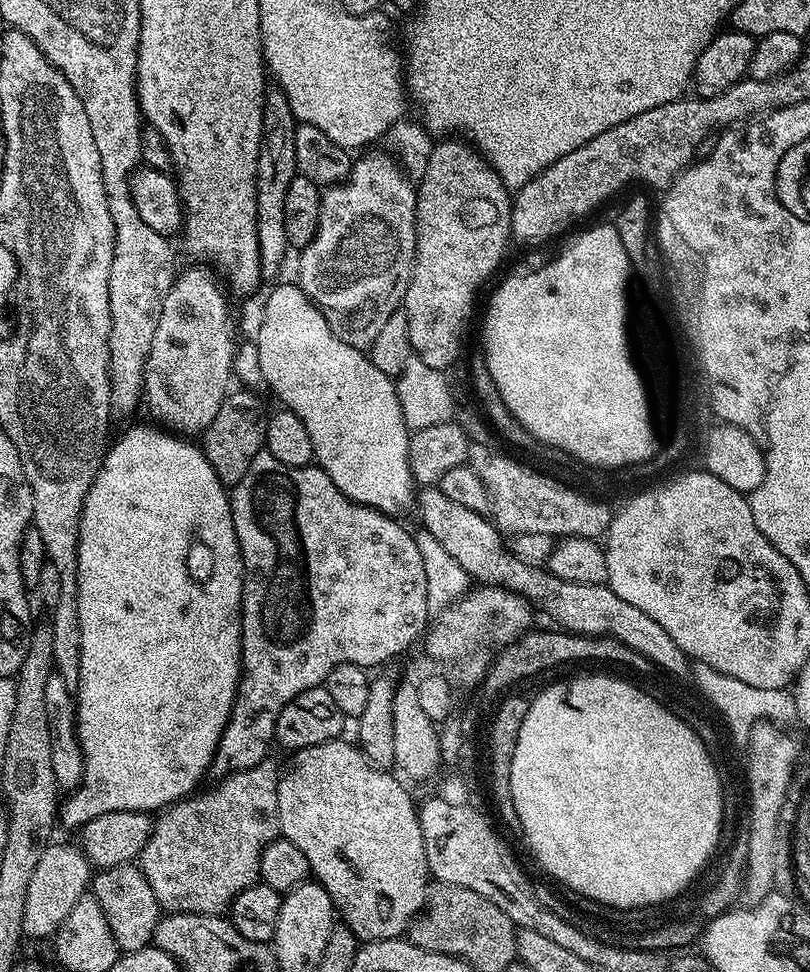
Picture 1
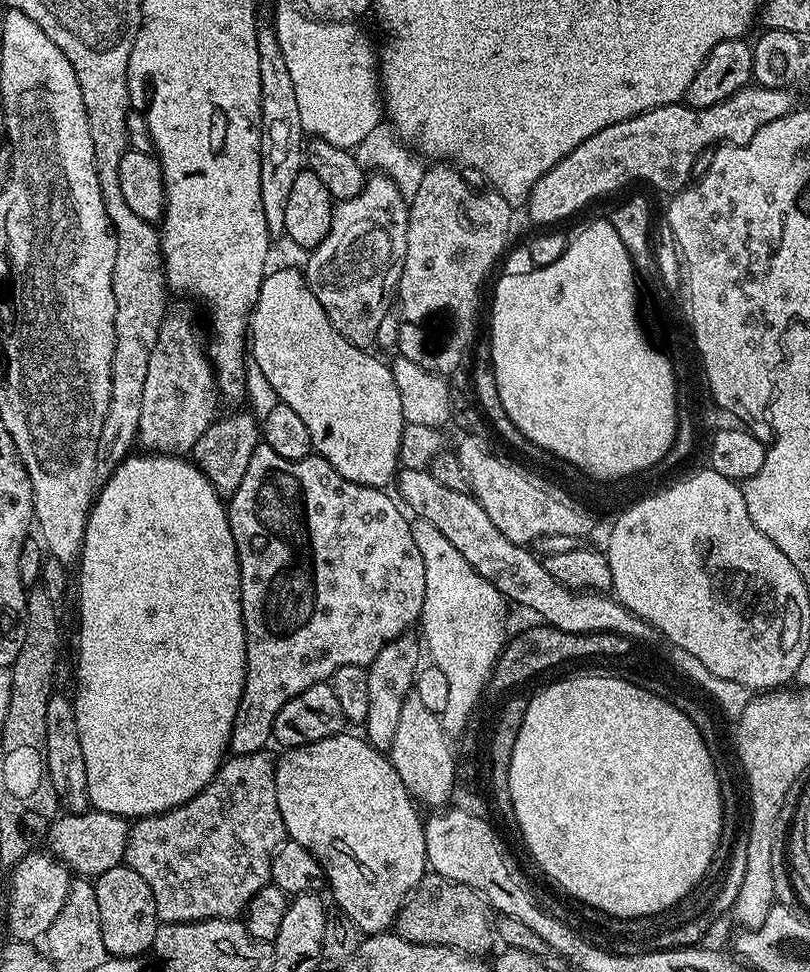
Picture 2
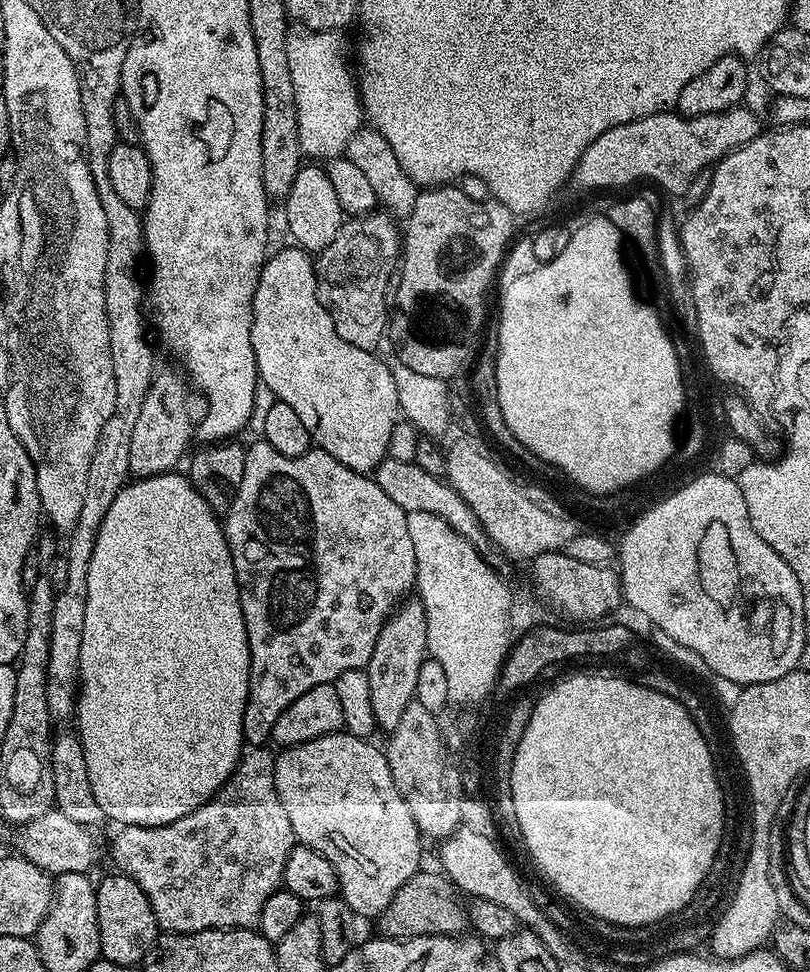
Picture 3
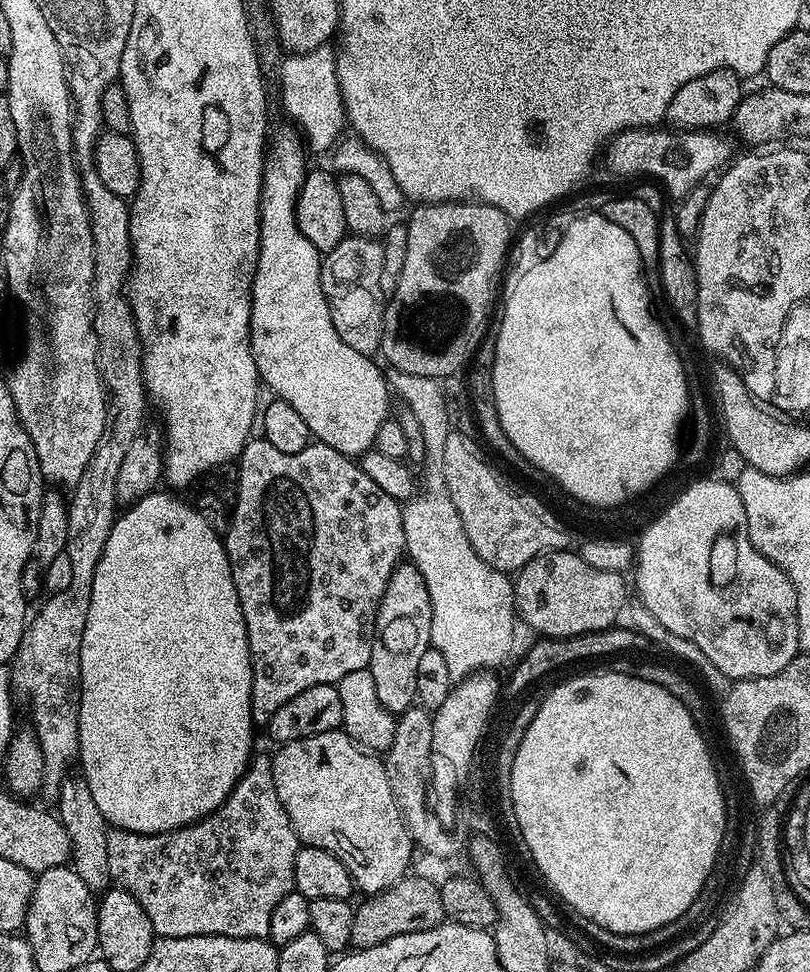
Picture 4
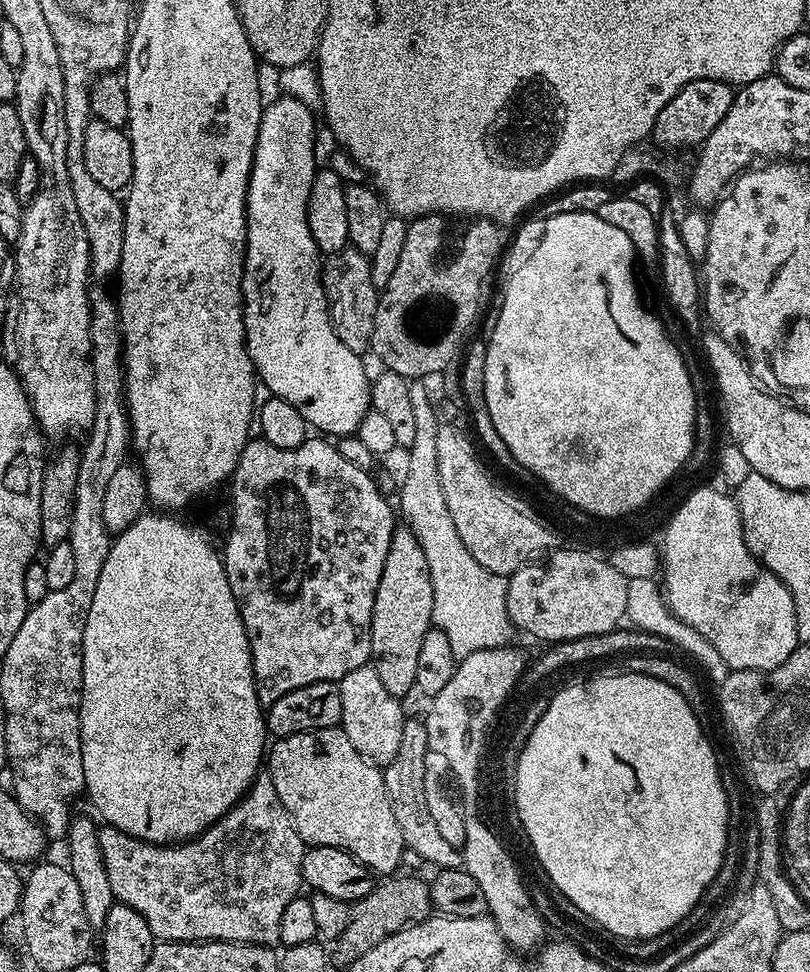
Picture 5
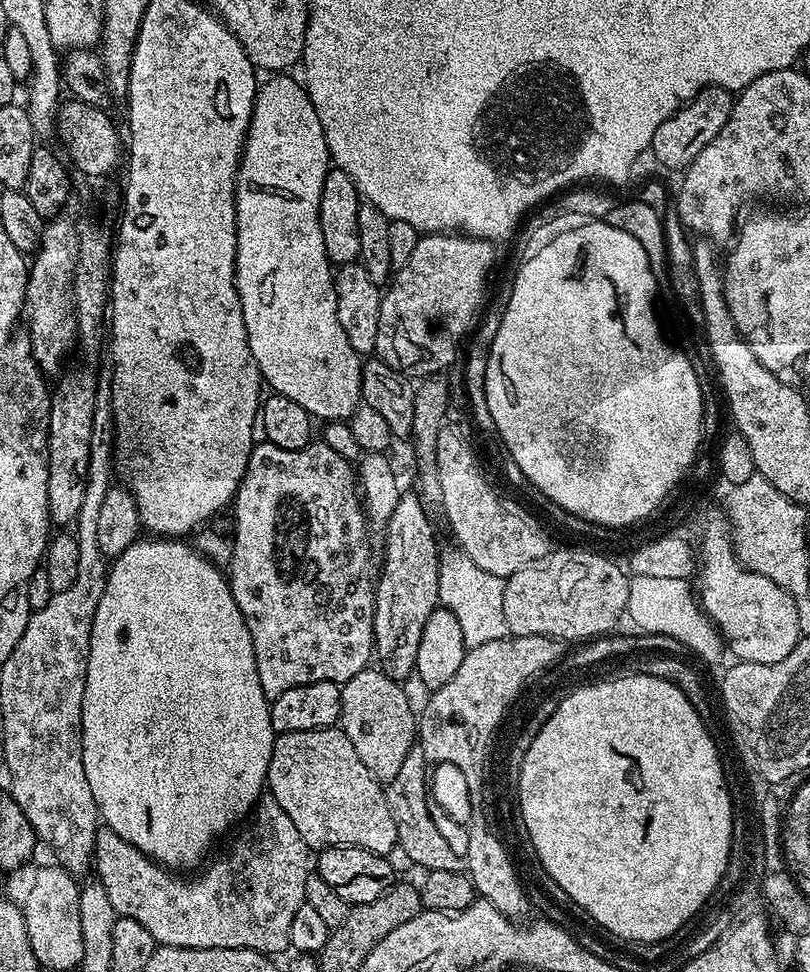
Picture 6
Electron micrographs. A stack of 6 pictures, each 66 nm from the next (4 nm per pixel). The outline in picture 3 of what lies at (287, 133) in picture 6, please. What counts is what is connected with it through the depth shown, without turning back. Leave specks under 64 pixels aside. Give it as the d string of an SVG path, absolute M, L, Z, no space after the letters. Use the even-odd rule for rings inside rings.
M299 246L291 247L284 248L281 252L274 253L275 251L273 251L265 259L264 269L258 282L258 290L252 307L252 345L254 346L254 358L256 359L256 375L259 383L263 387L265 384L273 392L271 395L275 399L286 402L286 406L291 406L298 413L298 419L304 423L306 430L310 430L310 438L315 447L321 448L326 454L330 454L330 458L338 458L338 462L342 462L342 466L346 466L350 470L365 474L375 473L376 467L388 456L390 432L394 430L394 426L402 416L400 403L398 402L398 390L394 390L394 378L390 374L388 364L385 361L380 361L375 356L377 354L375 351L350 346L350 342L343 340L338 334L338 330L334 330L334 322L330 318L326 306L322 306L320 295L316 289L316 266L313 257Z

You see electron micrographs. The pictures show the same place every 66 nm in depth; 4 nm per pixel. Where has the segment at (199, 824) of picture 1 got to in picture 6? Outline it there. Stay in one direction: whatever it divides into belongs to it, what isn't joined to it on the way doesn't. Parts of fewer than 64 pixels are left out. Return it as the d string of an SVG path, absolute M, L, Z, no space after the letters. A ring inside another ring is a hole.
M270 794L261 795L244 826L225 852L207 861L205 872L197 871L197 876L188 881L130 846L130 842L114 834L114 830L97 827L92 851L95 879L99 880L102 890L106 890L106 898L110 898L117 917L134 918L134 922L150 930L157 945L287 953L290 925L298 906L305 903L306 878L310 875L309 846L302 834L298 834L294 822L290 822L286 810L282 810Z

